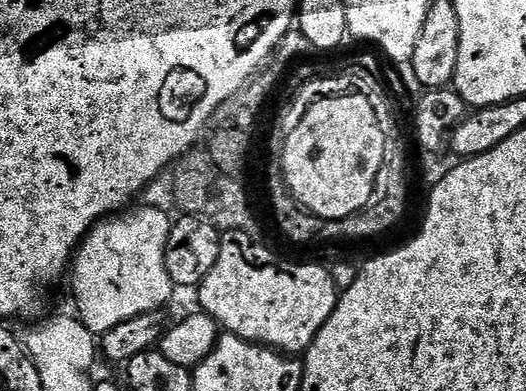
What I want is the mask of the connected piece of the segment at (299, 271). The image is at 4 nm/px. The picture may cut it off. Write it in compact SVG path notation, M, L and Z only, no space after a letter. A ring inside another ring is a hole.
M224 231L219 236L217 265L209 269L205 281L199 284L197 294L202 314L214 319L226 334L236 335L250 343L259 343L284 355L299 357L317 337L321 325L329 321L341 294L336 287L330 270L319 263L290 263L278 259L267 247L259 244L254 235L240 231Z

